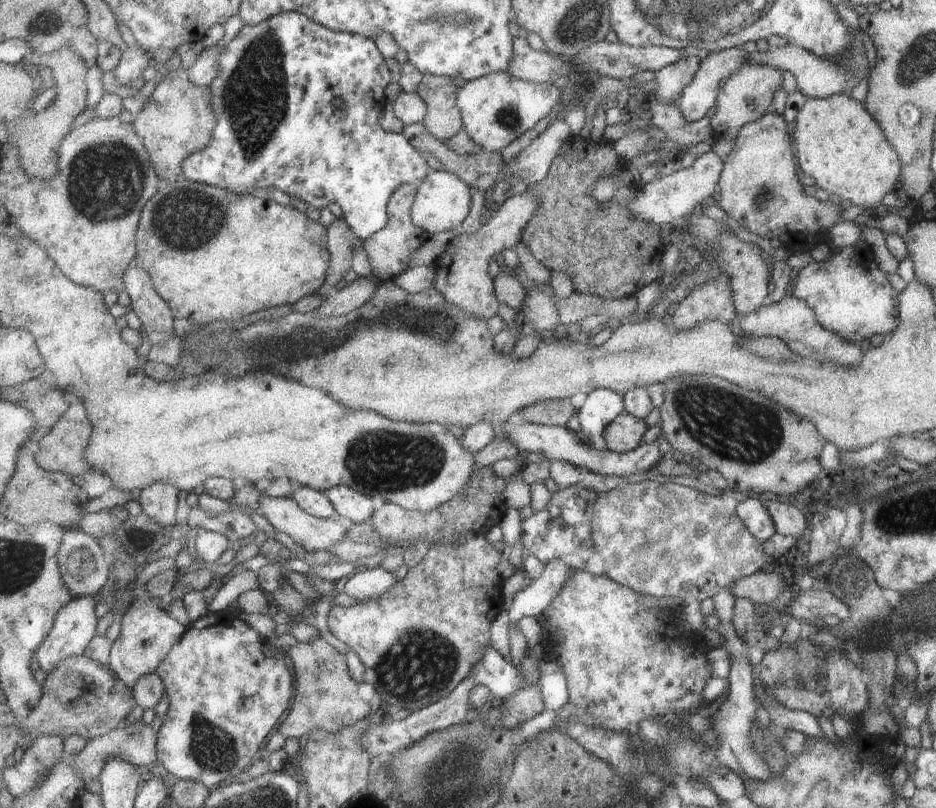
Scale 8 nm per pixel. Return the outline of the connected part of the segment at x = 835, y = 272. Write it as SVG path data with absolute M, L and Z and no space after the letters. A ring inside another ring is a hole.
M867 243L848 246L833 254L824 264L811 264L798 270L790 285L790 296L805 303L817 324L846 343L861 344L875 334L888 335L897 326L898 293L876 264Z

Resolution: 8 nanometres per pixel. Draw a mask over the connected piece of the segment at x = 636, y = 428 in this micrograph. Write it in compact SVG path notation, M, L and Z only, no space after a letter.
M625 412L620 414L610 425L607 425L603 435L609 449L626 453L641 446L641 440L643 440L647 429L647 424L643 419Z

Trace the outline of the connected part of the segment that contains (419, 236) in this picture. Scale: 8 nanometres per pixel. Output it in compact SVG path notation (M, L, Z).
M405 183L397 188L389 201L387 226L361 242L369 258L371 270L373 273L377 273L383 282L393 281L401 275L403 268L409 264L411 254L419 246L423 246L423 243L432 236L425 229L418 227L412 219L412 208L418 191L417 186L414 183Z

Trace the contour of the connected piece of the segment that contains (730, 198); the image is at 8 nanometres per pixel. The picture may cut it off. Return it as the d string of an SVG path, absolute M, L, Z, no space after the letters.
M773 111L765 113L759 120L744 124L732 142L731 152L723 160L723 170L719 180L718 207L731 218L733 225L745 228L761 238L779 240L782 250L791 248L793 252L809 252L821 240L827 238L828 228L842 220L841 203L835 199L820 202L815 197L805 195L801 182L795 176L794 148L791 146L791 133L782 116Z

